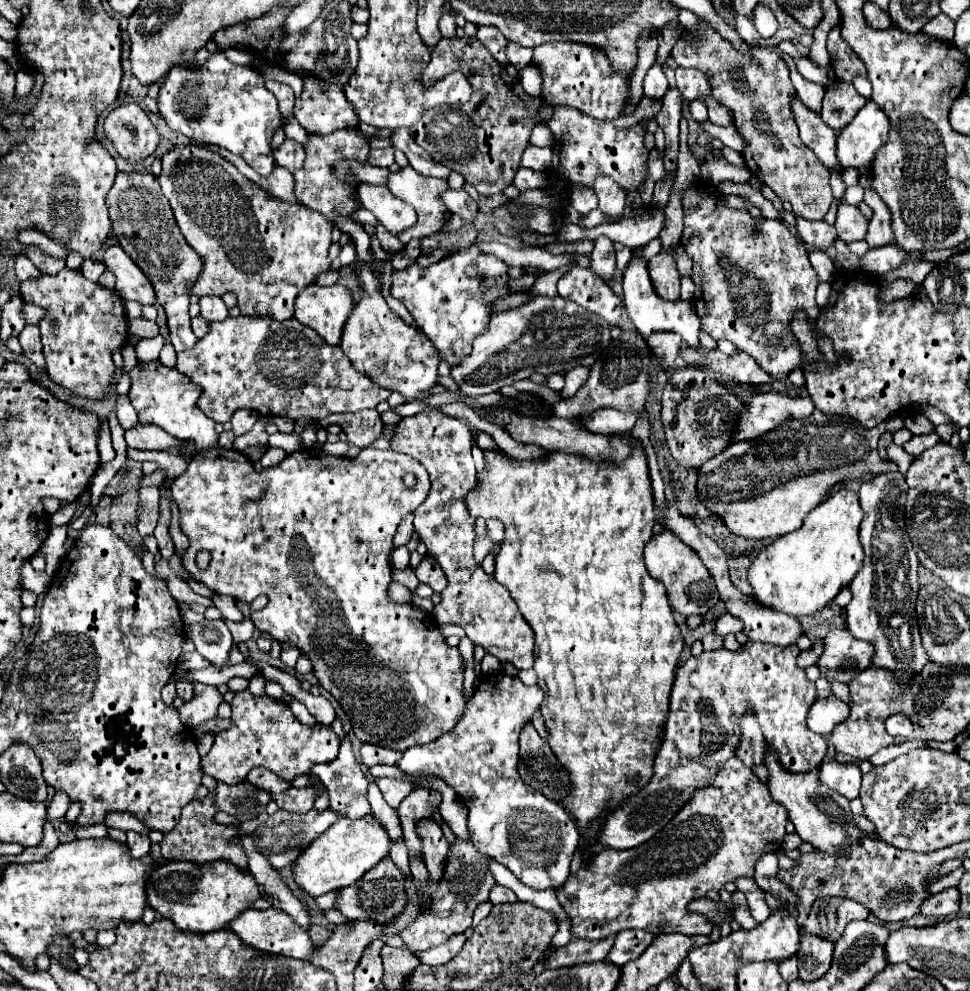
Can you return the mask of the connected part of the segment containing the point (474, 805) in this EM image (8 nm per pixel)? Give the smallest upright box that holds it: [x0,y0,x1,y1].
[396,674,580,890]

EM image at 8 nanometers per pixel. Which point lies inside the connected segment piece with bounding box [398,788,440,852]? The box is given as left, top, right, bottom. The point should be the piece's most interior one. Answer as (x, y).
(420, 803)

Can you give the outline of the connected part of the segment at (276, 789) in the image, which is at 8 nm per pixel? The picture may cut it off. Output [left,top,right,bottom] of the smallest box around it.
[248,768,292,794]

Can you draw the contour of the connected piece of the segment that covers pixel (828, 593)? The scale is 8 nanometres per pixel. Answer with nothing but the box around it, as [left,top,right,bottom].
[748,488,864,616]

